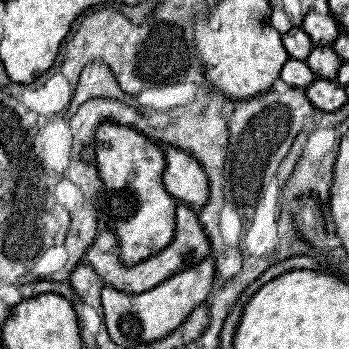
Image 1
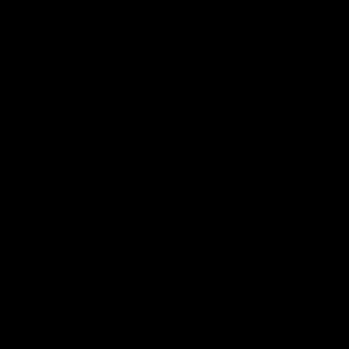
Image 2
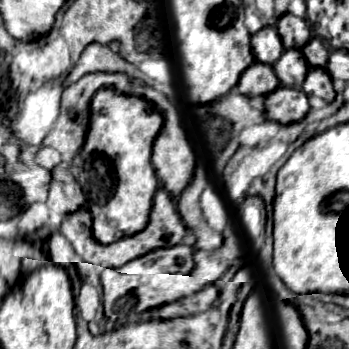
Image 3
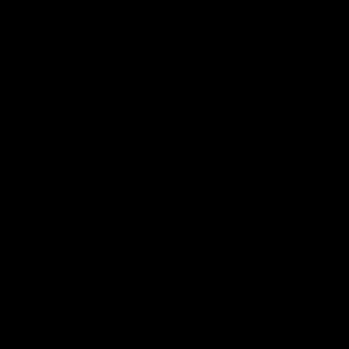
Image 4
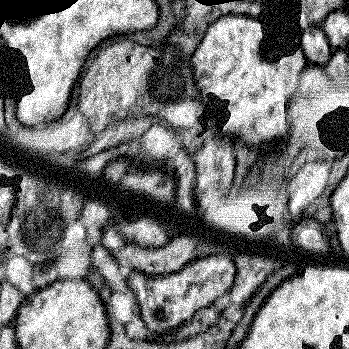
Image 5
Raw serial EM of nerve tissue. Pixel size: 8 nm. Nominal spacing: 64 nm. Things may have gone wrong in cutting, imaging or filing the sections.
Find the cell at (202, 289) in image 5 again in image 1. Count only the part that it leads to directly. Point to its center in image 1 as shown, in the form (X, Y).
(133, 318)

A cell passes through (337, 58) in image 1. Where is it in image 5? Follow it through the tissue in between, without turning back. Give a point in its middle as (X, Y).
(342, 72)

